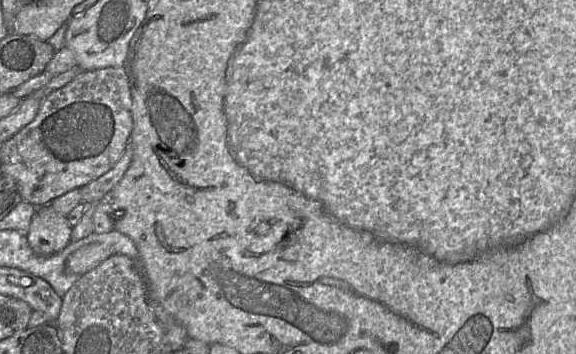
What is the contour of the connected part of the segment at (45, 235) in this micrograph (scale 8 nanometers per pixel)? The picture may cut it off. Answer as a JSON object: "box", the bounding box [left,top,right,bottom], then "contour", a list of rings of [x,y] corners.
{"box":[27,204,73,256],"contour":[[[50,204],[37,208],[27,232],[29,245],[40,256],[59,253],[72,242],[73,228]]]}

